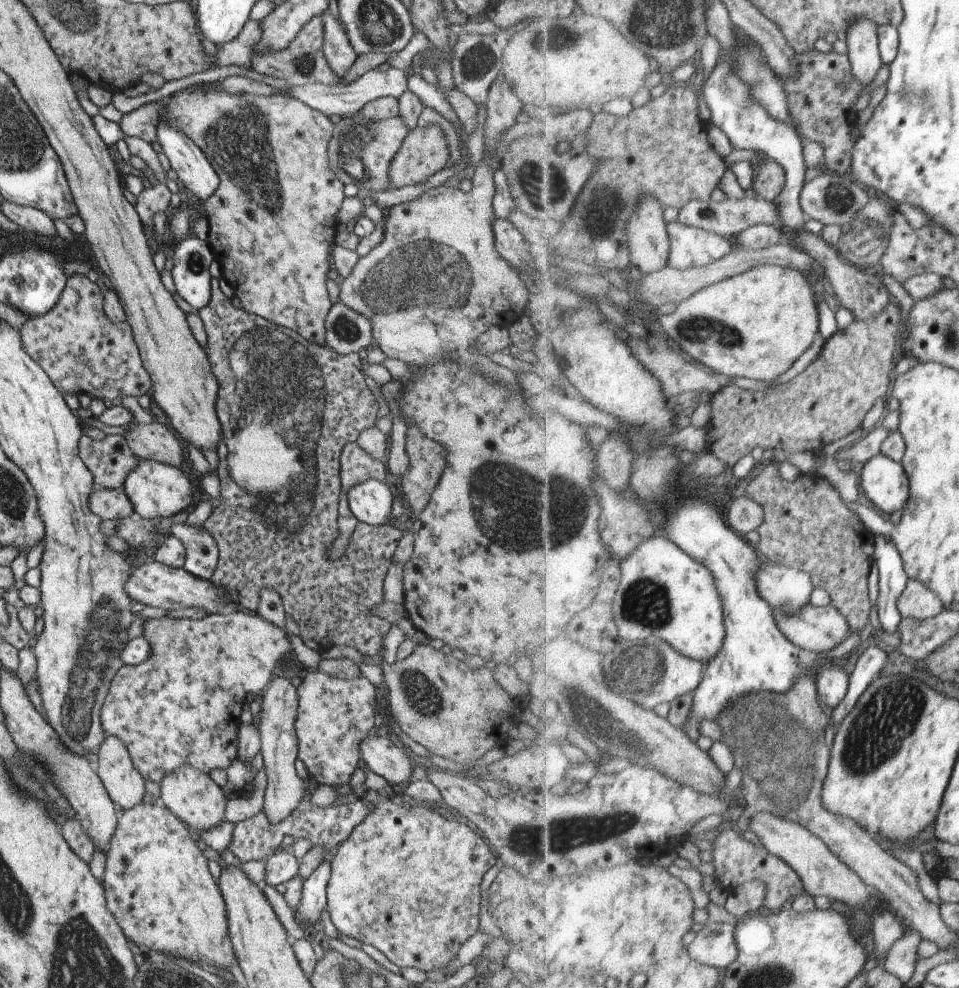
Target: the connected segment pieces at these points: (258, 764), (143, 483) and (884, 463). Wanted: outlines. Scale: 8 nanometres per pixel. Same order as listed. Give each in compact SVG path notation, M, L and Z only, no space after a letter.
M258 751L250 761L244 761L242 758L236 758L225 769L226 781L221 786L223 797L236 798L239 796L243 786L248 782L250 783L255 774L263 768L262 756Z
M139 460L138 465L125 477L121 490L131 501L134 512L142 519L174 516L178 512L188 509L192 497L195 496L195 488L191 486L183 469L143 460Z
M882 452L864 464L860 482L868 499L889 514L903 511L911 496L904 465Z

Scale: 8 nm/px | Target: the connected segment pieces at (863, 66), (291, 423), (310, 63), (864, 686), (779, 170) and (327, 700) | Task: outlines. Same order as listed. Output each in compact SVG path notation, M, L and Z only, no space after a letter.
M869 17L857 19L847 30L848 55L855 76L866 85L871 84L883 66L878 41L879 24Z
M210 277L209 302L197 311L206 334L206 345L203 348L210 364L210 371L217 381L218 387L214 405L216 417L220 424L220 439L215 446L216 455L218 456L215 469L219 481L219 498L213 501L212 511L202 523L202 529L209 533L209 536L215 541L218 552L216 567L210 580L214 585L219 588L223 587L230 592L230 602L235 602L235 604L251 610L256 610L258 606L258 592L261 587L275 589L281 597L284 608L284 630L299 636L301 642L311 650L321 653L331 648L331 646L352 646L363 656L379 654L382 651L381 641L385 638L387 630L391 628L391 623L386 618L374 615L372 609L384 602L382 599L383 581L391 564L393 550L395 550L397 542L404 534L405 528L399 524L371 527L365 523L360 523L349 535L348 543L345 544L341 556L330 559L326 555L333 541L338 537L336 520L338 519L338 498L340 495L338 464L340 452L345 444L356 442L356 438L360 433L374 426L373 422L375 422L375 414L377 414L378 402L374 394L365 385L361 360L357 352L355 354L345 354L345 356L337 354L325 344L320 345L308 341L295 331L251 315L244 310L235 309L230 300L221 293L217 281L217 278Z
M313 17L300 28L284 49L251 53L250 68L259 74L280 78L294 86L317 83L332 85L341 79L329 68L322 51L322 42L322 20L320 17Z
M870 643L859 656L856 666L850 674L850 687L845 695L845 698L831 710L832 719L837 724L836 727L839 728L840 724L845 720L845 717L855 708L855 705L859 702L861 695L875 682L877 677L881 677L881 672L883 672L883 667L887 664L886 654L888 649L881 648L881 646L876 646Z
M771 158L762 160L753 185L753 191L756 196L766 201L775 201L784 191L785 185L785 169Z
M312 669L296 688L296 697L297 759L303 762L317 786L334 788L347 784L360 762L358 744L378 724L376 688L362 676L340 679Z

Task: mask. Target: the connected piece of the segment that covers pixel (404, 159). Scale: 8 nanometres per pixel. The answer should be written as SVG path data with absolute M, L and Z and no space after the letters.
M439 125L415 126L401 141L399 150L391 161L390 169L388 170L391 189L393 190L403 185L424 183L429 176L435 174L437 170L444 168L447 158L449 158L449 150L447 149L447 142L443 137L443 132L439 128Z

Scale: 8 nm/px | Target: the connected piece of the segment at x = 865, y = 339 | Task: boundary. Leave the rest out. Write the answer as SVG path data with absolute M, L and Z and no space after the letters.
M891 299L876 319L856 319L847 330L838 330L830 339L825 340L818 357L786 384L757 392L743 390L733 386L733 383L718 389L711 395L713 418L707 429L706 448L727 460L733 470L741 457L751 454L757 446L772 450L781 448L787 453L813 452L849 436L850 432L855 432L863 424L865 414L875 406L875 402L879 398L886 400L891 391L893 382L889 380L889 374L896 353L901 312L899 304Z

